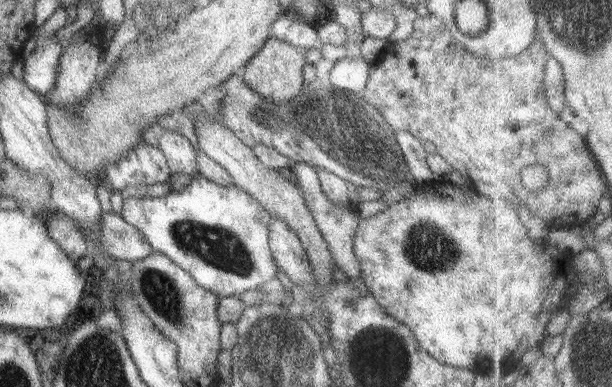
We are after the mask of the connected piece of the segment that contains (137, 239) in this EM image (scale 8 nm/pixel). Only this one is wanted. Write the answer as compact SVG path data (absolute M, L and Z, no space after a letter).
M113 211L103 212L98 224L100 224L98 248L102 248L112 258L132 263L154 252L145 236L125 222L121 215Z

